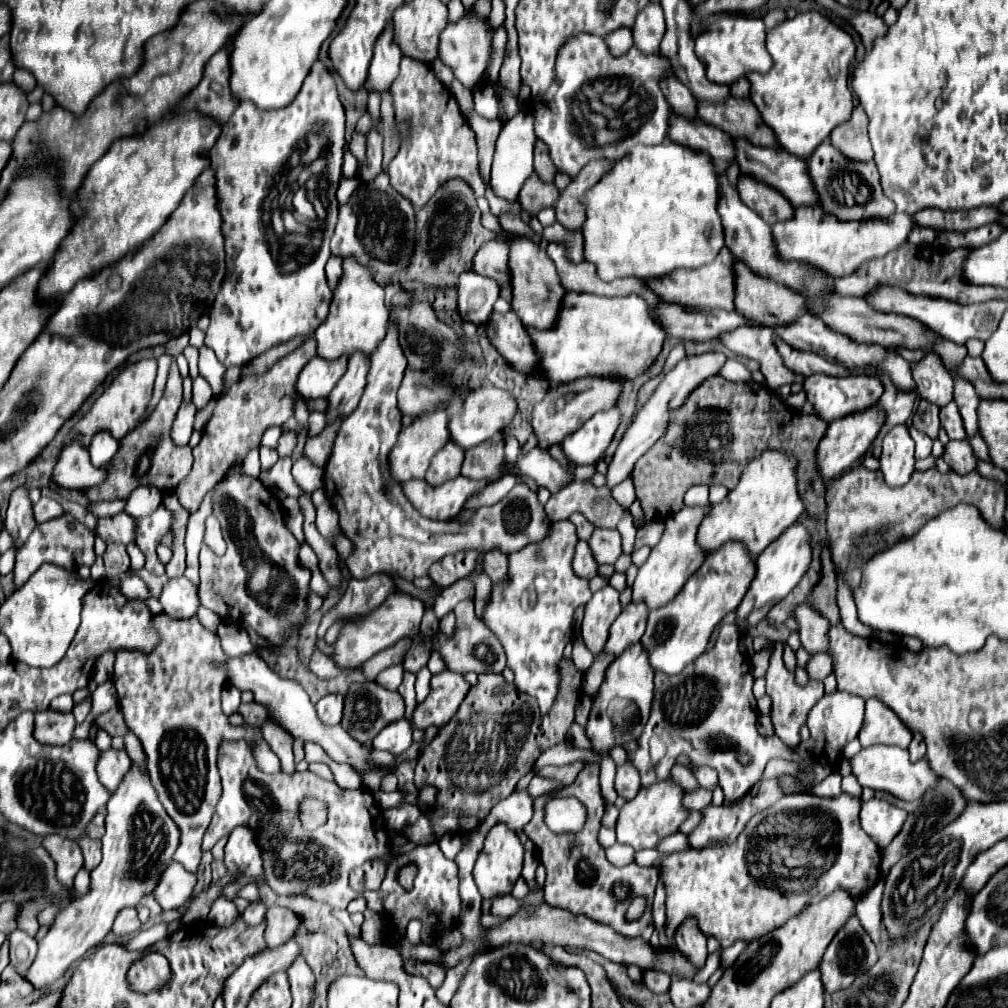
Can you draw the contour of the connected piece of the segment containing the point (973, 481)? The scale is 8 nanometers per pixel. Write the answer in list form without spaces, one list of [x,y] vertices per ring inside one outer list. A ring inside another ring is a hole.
[[[862,464],[854,466],[850,472],[842,474],[840,480],[834,480],[826,490],[826,530],[830,534],[832,546],[832,562],[834,566],[842,568],[846,584],[856,590],[860,586],[862,568],[864,564],[878,552],[894,546],[902,538],[896,536],[912,536],[916,534],[926,520],[938,516],[946,508],[954,504],[974,504],[982,508],[986,522],[992,528],[1004,528],[1004,510],[1006,510],[1006,486],[996,480],[986,480],[978,472],[958,474],[946,472],[940,474],[936,468],[930,470],[916,470],[908,484],[902,488],[890,488],[884,482],[880,470],[870,472]],[[986,484],[986,488],[982,488]]]

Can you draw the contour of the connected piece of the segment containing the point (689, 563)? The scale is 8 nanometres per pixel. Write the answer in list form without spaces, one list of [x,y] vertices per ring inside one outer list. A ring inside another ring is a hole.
[[[684,506],[680,512],[676,512],[672,518],[666,520],[666,530],[662,534],[662,540],[652,548],[648,560],[640,566],[638,576],[634,580],[634,586],[632,586],[634,604],[644,602],[650,611],[668,604],[682,590],[688,578],[700,568],[706,554],[696,544],[696,530],[704,514],[706,514],[706,508]]]

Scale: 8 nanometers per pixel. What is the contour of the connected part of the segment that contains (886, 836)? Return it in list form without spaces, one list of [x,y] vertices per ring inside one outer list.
[[[882,798],[862,802],[860,810],[862,828],[872,836],[872,840],[880,848],[886,848],[886,844],[890,844],[890,840],[900,832],[906,816],[906,810],[900,810]]]

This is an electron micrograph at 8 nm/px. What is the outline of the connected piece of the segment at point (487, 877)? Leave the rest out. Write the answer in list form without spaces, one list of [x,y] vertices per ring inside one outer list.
[[[498,822],[488,832],[488,836],[484,840],[484,848],[480,850],[478,860],[476,860],[476,866],[474,866],[474,880],[478,884],[480,894],[486,900],[490,900],[496,894],[510,892],[512,886],[514,886],[514,882],[516,882],[516,878],[522,872],[522,862],[524,862],[524,846],[522,846],[518,834],[512,828],[508,828],[508,824]]]

